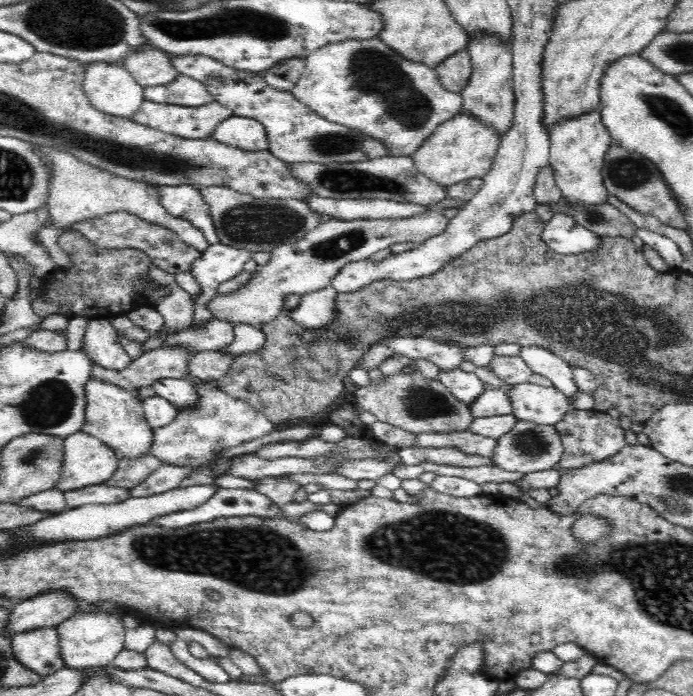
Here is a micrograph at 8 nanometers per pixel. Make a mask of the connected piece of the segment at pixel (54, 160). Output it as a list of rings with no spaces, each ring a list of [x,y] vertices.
[[[32,143],[32,145],[38,147],[39,152],[49,162],[49,166],[53,168],[53,178],[49,185],[47,201],[49,218],[52,224],[37,233],[35,242],[42,243],[48,249],[59,269],[70,268],[70,264],[64,264],[64,249],[58,245],[59,237],[66,232],[73,231],[73,225],[76,222],[101,218],[111,214],[111,212],[130,212],[130,214],[134,214],[152,225],[162,226],[176,233],[184,243],[197,248],[200,252],[204,252],[211,245],[200,228],[195,228],[186,220],[171,216],[162,207],[160,195],[158,195],[158,186],[142,181],[122,179],[122,176],[116,176],[105,169],[82,163],[80,158],[62,152],[57,148],[50,148],[44,144],[40,146]]]

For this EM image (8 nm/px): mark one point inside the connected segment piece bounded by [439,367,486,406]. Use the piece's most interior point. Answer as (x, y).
(466, 386)

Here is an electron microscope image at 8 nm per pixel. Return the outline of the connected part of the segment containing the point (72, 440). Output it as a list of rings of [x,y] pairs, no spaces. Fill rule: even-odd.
[[[76,432],[65,438],[62,448],[62,476],[56,489],[63,493],[104,484],[118,468],[118,455],[102,440]]]

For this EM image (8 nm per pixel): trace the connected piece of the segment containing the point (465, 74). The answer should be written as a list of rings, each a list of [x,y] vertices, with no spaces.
[[[467,49],[455,52],[433,68],[438,73],[441,85],[450,92],[461,93],[468,84],[472,63]]]

